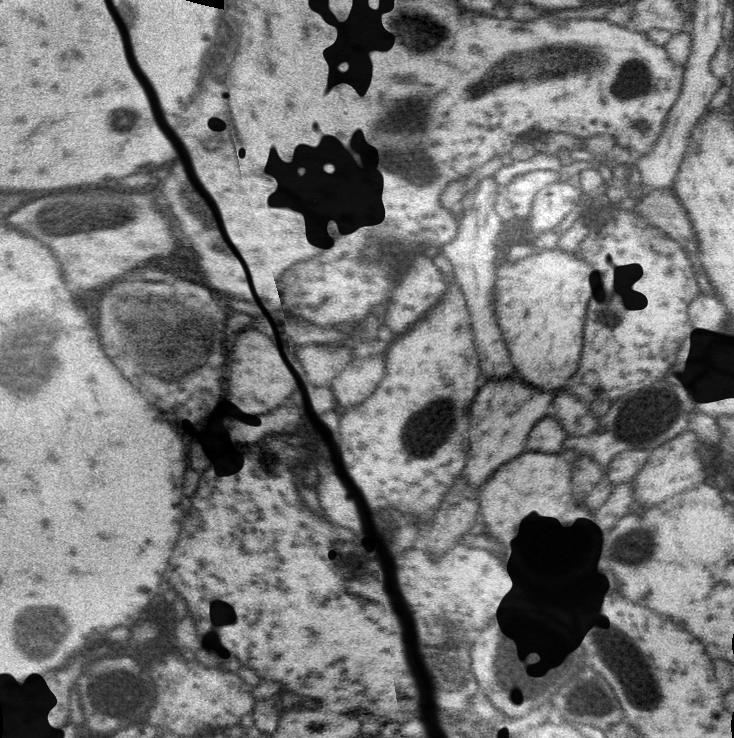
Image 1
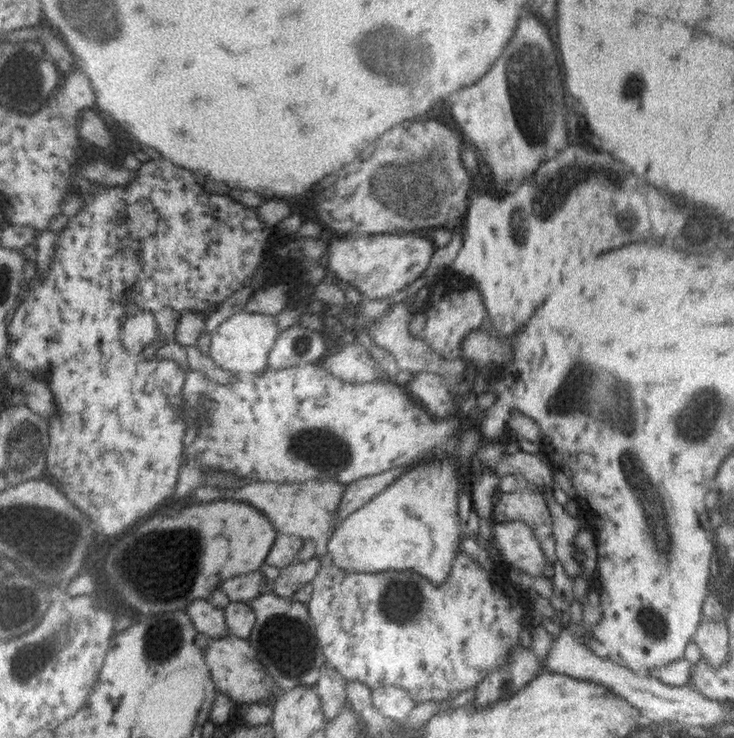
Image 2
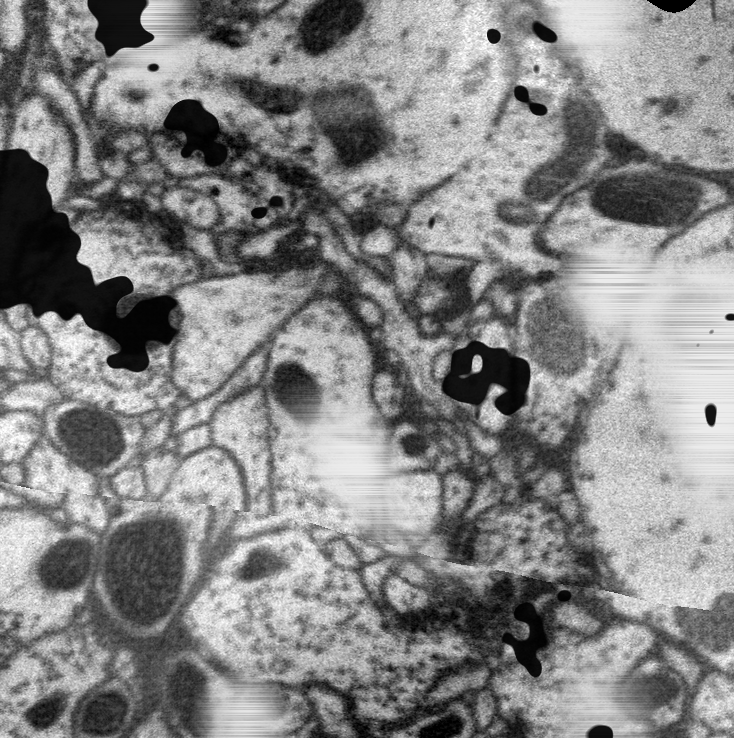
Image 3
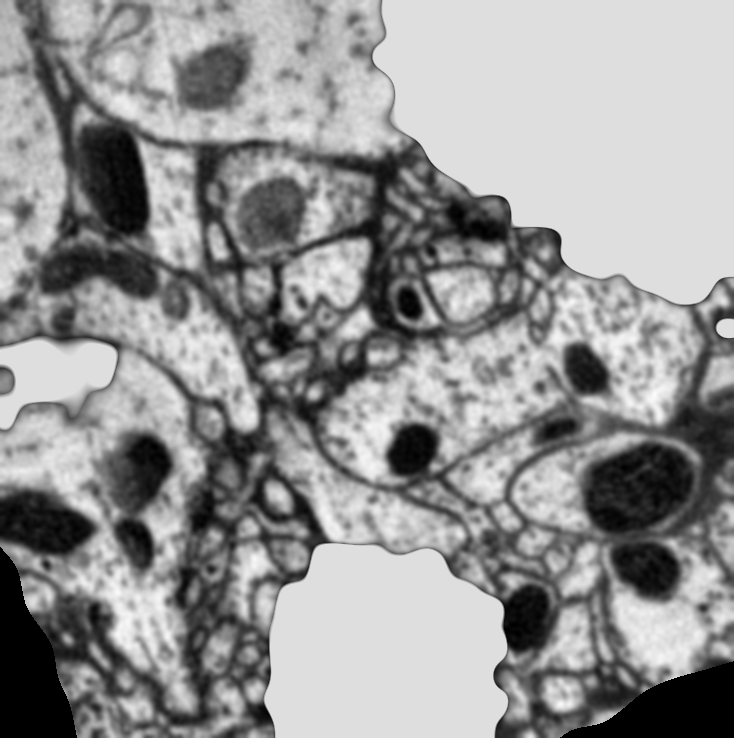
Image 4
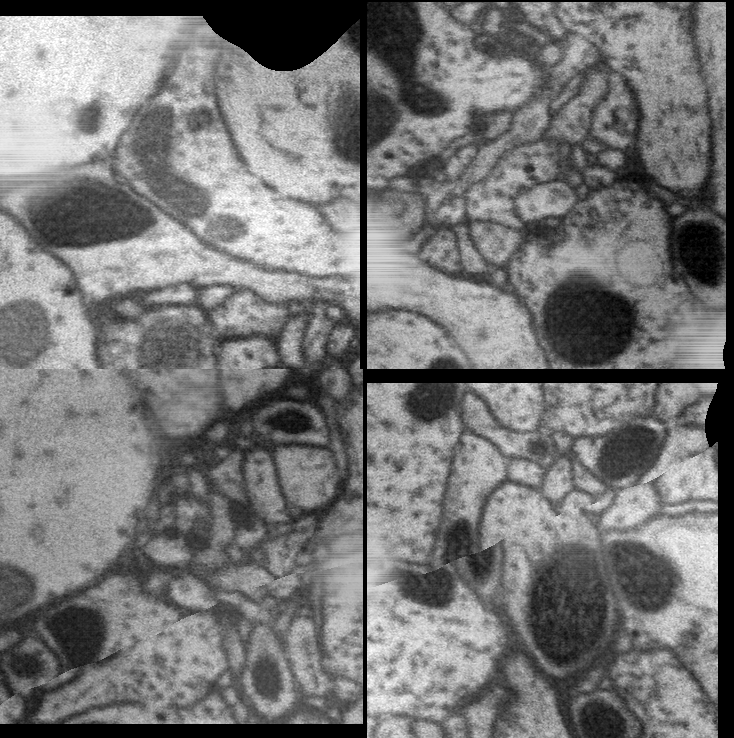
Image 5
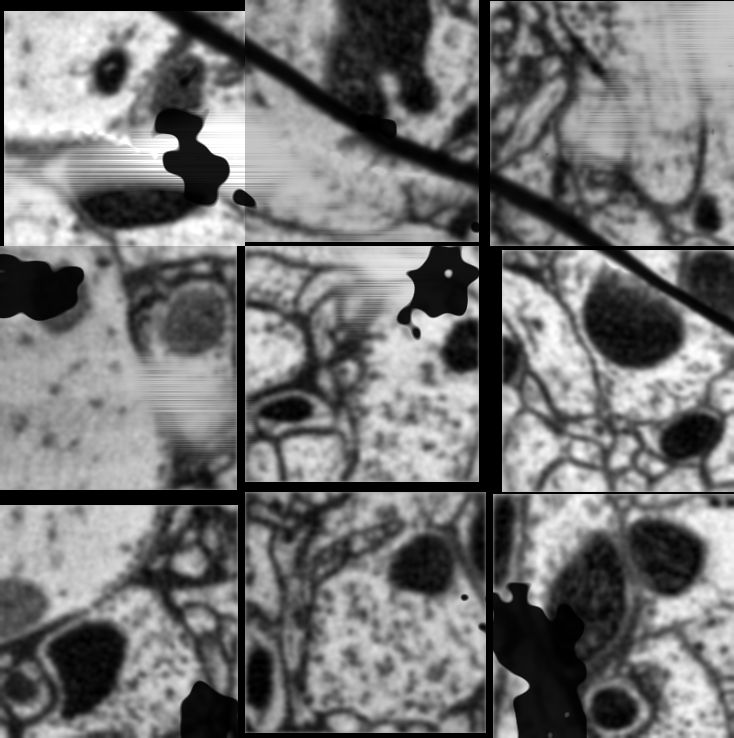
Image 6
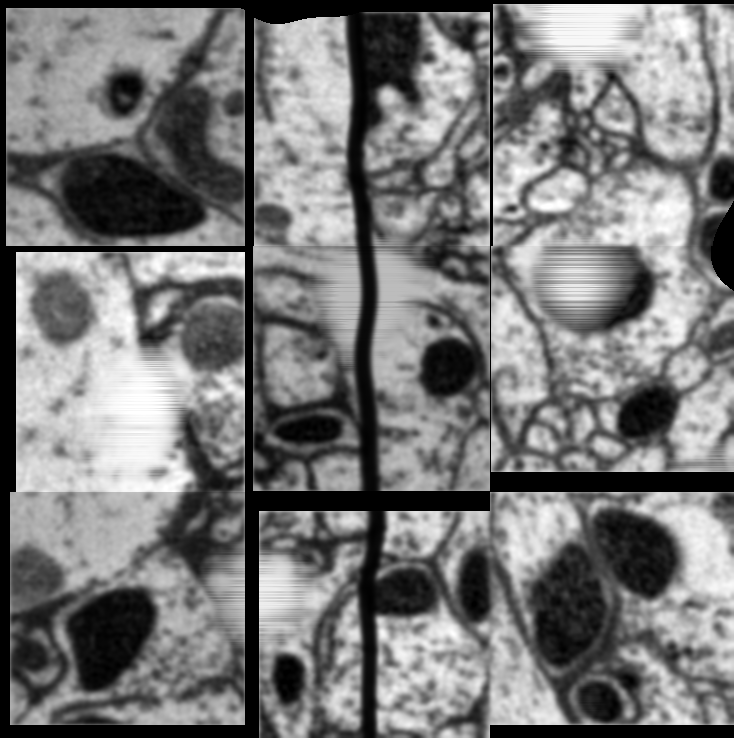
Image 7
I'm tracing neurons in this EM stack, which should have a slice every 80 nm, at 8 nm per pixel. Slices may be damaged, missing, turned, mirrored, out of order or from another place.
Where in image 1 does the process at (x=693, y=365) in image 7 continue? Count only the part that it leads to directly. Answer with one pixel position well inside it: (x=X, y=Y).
(x=708, y=315)

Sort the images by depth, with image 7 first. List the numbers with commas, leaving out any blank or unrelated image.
7, 6, 5, 4, 3, 2, 1

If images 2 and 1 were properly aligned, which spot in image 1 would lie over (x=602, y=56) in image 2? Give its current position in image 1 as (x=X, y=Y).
(x=78, y=147)

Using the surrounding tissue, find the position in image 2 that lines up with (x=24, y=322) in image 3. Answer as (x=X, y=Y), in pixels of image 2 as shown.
(x=410, y=708)

